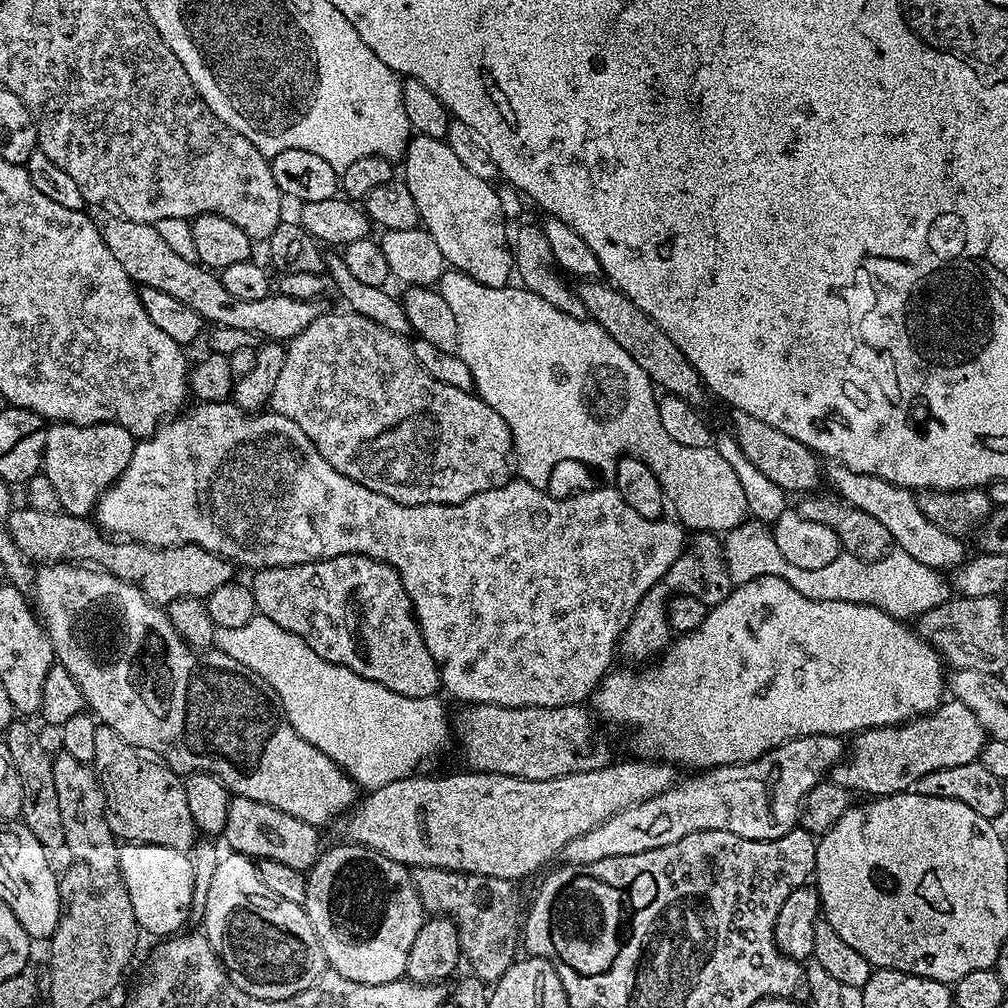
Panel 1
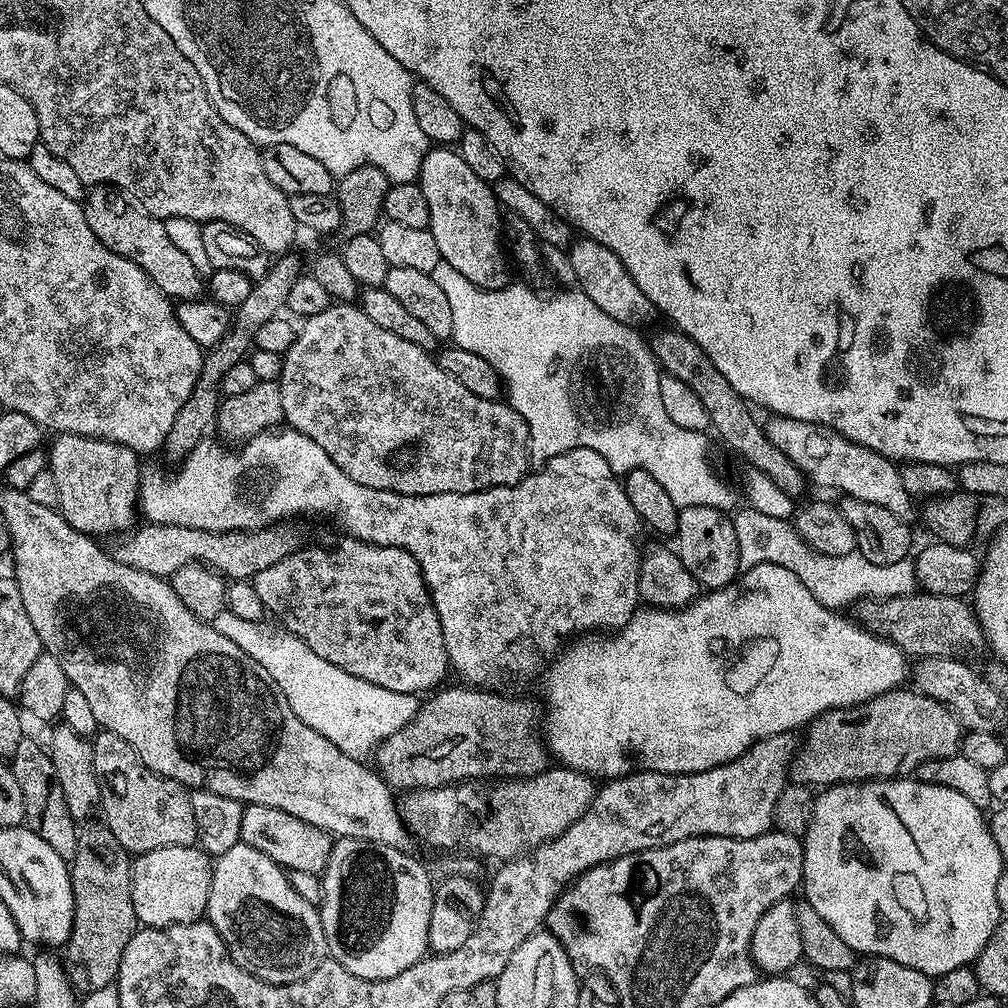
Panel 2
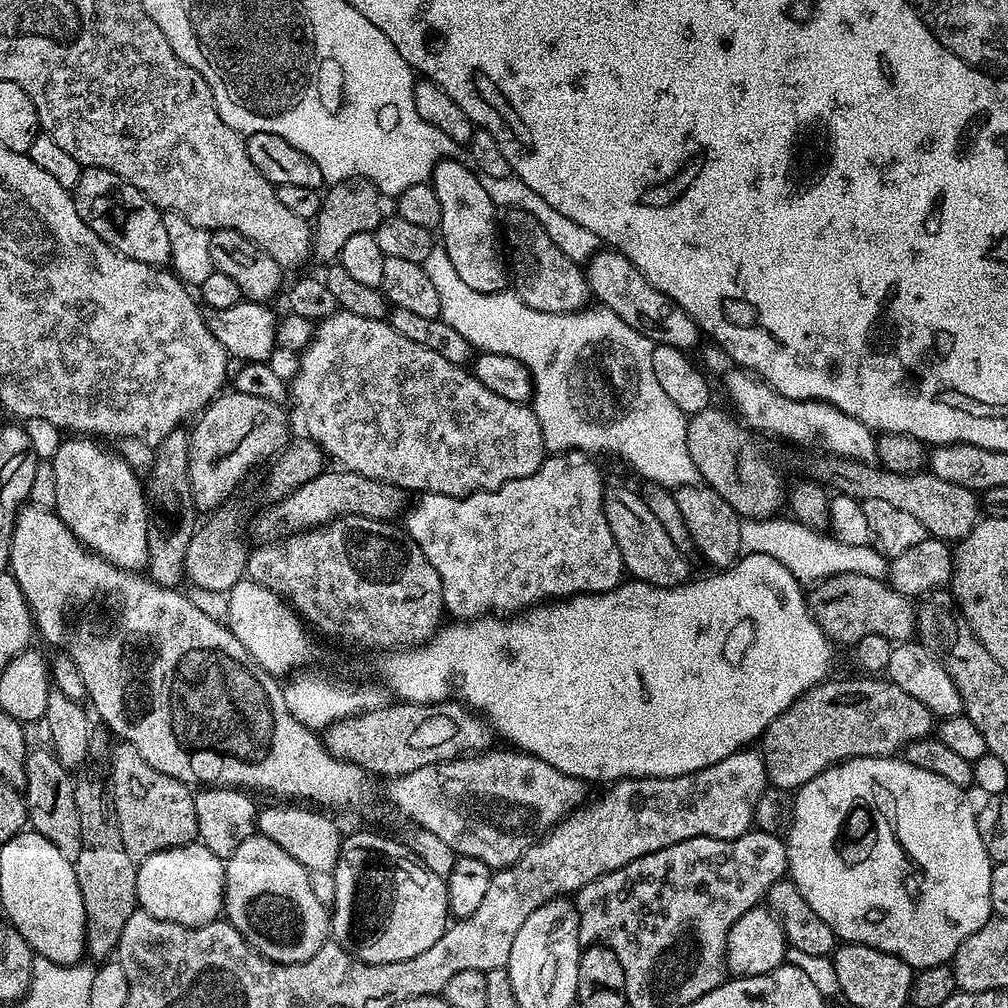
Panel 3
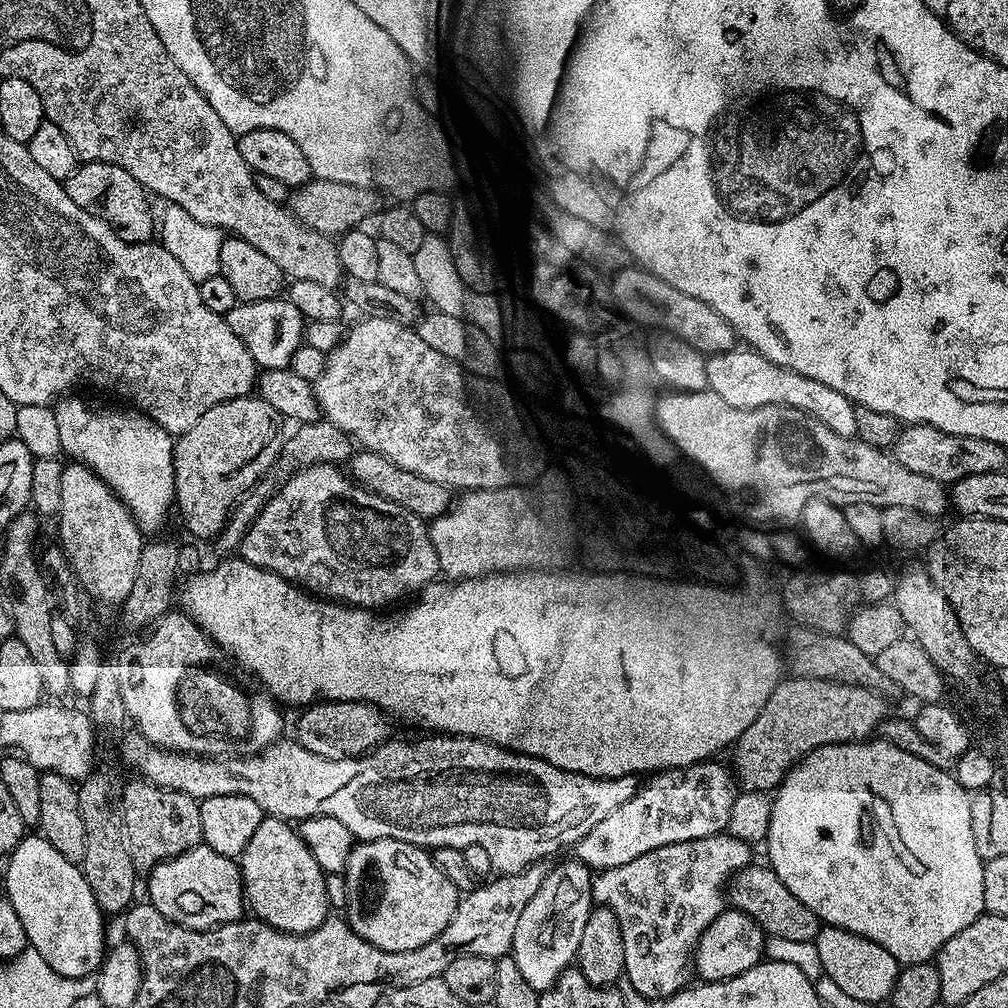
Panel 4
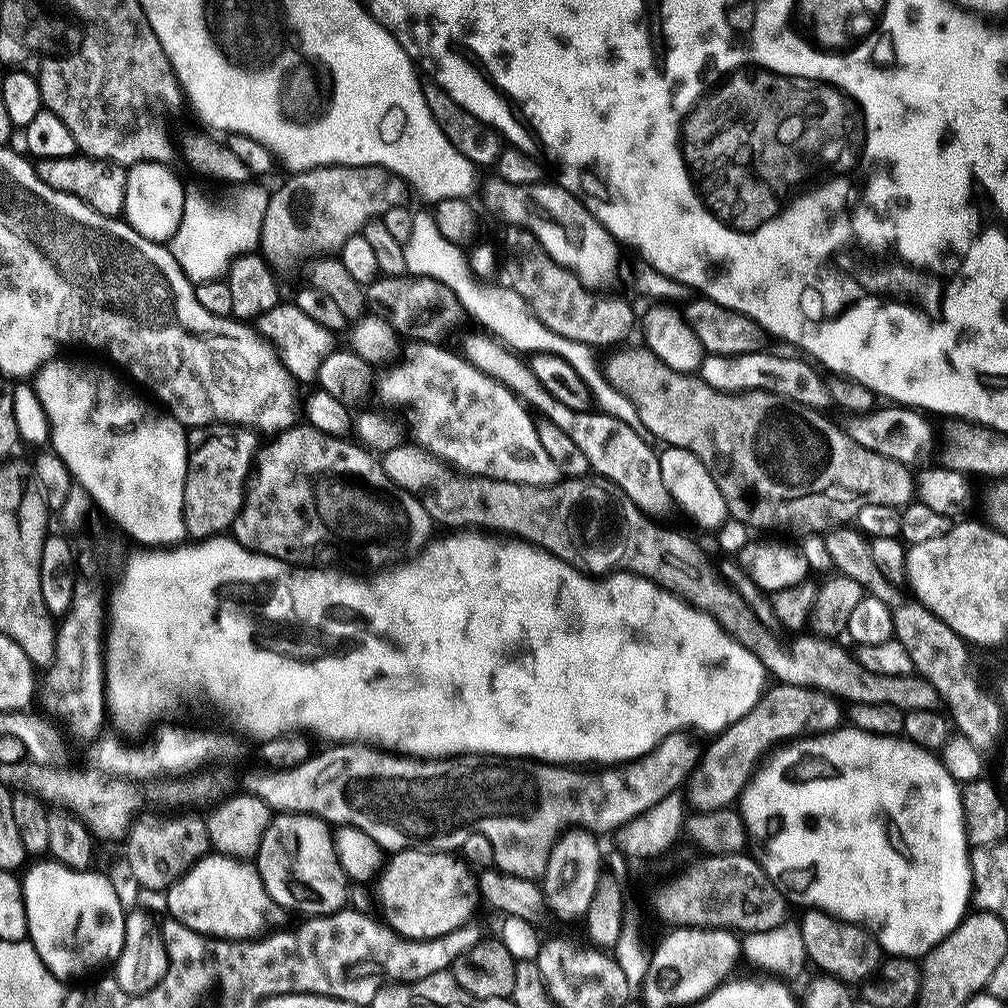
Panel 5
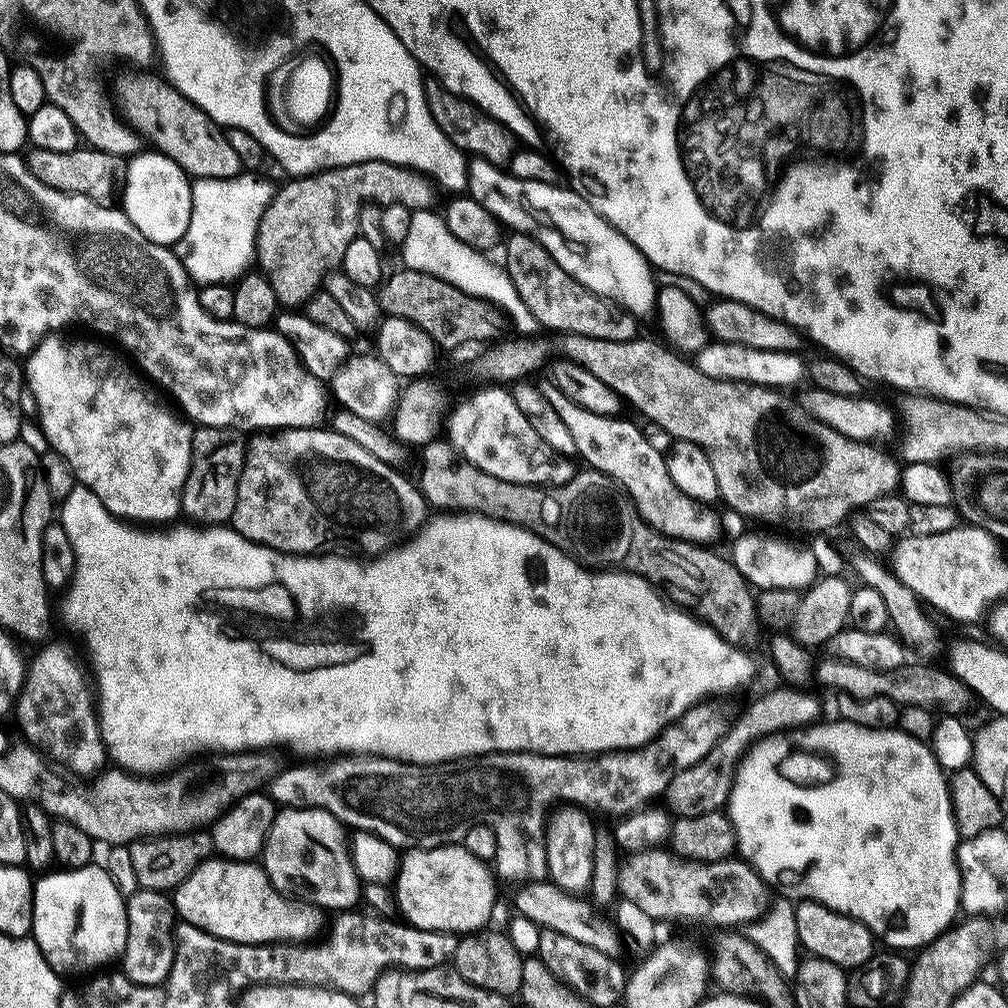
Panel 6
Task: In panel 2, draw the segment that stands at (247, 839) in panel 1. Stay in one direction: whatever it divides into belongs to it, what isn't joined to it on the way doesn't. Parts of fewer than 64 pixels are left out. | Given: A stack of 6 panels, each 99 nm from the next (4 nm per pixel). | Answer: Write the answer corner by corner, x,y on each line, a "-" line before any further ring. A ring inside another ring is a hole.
250,804
242,814
240,843
262,850
266,858
270,858
288,872
306,870
309,874
320,874
328,864
334,840
329,833
318,830
318,826
310,826
310,822
294,818
294,814
286,814
286,810

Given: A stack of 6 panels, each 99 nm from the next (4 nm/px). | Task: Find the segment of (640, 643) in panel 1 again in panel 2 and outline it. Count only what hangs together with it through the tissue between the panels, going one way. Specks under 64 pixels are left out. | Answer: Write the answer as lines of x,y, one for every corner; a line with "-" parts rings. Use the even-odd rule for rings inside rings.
710,506
681,508
674,543
674,551
680,556
682,565
694,576
701,589
725,588
742,571
738,538
734,535
732,516
727,511

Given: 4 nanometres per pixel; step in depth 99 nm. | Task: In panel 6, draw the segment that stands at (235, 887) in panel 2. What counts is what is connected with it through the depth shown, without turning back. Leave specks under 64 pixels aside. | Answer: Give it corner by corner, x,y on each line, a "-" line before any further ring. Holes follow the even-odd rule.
281,807
277,811
264,843
262,867
272,885
280,892
292,894
297,888
300,891
297,893
302,894
303,899
321,910
329,910
328,908
352,910
361,903
362,881
360,875
356,873
356,867
352,861
349,833
346,831
345,825
341,824
338,818
334,818
334,814
321,808

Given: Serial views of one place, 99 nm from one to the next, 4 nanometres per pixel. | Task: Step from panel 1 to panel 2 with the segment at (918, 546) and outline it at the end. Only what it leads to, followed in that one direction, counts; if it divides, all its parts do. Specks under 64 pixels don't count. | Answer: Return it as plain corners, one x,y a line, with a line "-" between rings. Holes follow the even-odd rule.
772,416
766,424
770,442
798,466
805,481
817,484
820,488
833,488
836,492
844,492
845,497
862,502
870,502
874,506
882,506
890,510
890,514
908,518
912,512
914,497
902,486
900,468
882,454
863,448
853,440
845,440
838,433
825,430
818,424
810,424
801,420
788,420
784,416

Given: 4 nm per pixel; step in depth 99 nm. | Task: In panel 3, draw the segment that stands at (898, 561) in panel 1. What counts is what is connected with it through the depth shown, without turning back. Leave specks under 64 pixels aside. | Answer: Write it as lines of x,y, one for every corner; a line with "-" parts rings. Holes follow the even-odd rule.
777,514
767,520
744,520
740,526
742,542
740,551
744,554
770,554
778,558
801,586
815,586
838,574
860,574
866,578
884,580
890,567
889,561
872,546
846,546
841,540
823,531
799,524
796,520

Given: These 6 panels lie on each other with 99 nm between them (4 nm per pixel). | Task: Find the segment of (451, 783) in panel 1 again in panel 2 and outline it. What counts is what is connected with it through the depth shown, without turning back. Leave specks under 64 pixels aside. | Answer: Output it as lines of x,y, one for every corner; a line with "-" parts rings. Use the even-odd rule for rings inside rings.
550,766
537,776
504,778
493,784
496,785
488,789
479,788
481,785
476,782
457,782
447,788
413,788
405,791
404,800
402,796
399,801
400,815
409,833
419,843
421,840
432,848
456,848
459,844
465,844
480,856
489,856
495,862
507,862
565,832
592,807
592,800
598,791
597,785
592,785
595,784
593,777
588,773
563,766
-
488,807
496,811
496,816
484,820
488,816

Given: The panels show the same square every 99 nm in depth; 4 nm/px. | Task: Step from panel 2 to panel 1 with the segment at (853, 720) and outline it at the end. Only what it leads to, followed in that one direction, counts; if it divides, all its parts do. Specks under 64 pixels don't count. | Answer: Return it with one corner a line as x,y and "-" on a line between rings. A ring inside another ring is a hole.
948,698
927,716
917,716
914,720
892,724
889,728
868,728
865,732
855,733
851,737
844,759
834,769
834,782
853,794
865,792
865,797
868,798
893,796
911,790
914,782
922,778
922,774
931,774
933,770
946,770
946,766
977,763
985,743
986,733
978,718
974,718
973,712
962,706
962,702

